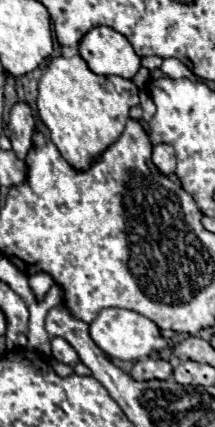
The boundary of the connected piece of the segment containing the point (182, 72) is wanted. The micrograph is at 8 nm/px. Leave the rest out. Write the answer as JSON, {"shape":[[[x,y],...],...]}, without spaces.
{"shape":[[[166,58],[162,68],[160,68],[166,76],[172,76],[172,78],[188,78],[188,80],[196,80],[194,72],[190,68],[186,68],[180,60],[176,58]]]}

